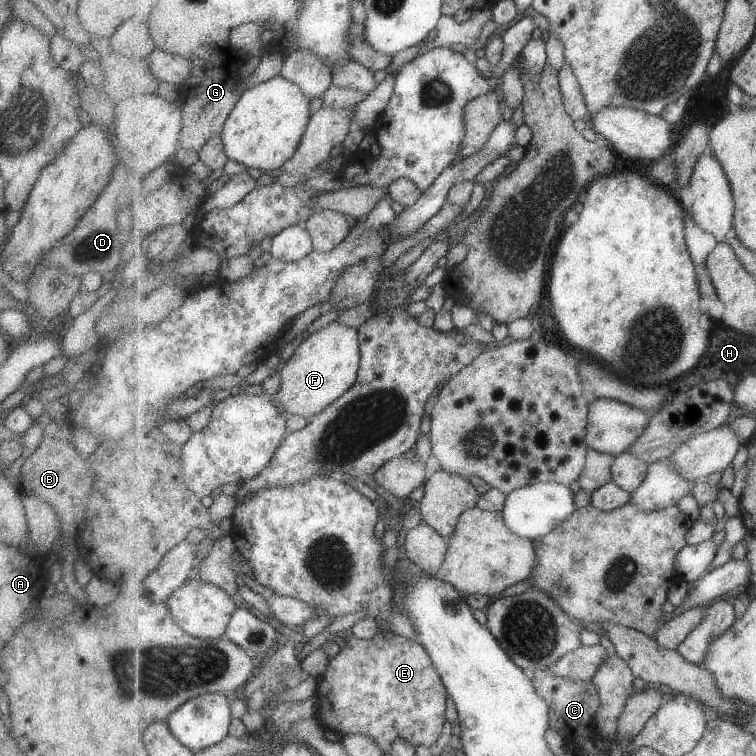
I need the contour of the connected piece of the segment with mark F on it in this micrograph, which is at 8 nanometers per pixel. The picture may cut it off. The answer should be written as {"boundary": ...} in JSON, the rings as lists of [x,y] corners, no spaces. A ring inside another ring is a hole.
{"boundary":[[[330,322],[313,332],[296,348],[280,371],[280,387],[276,396],[283,409],[292,416],[302,416],[310,422],[341,398],[357,382],[361,368],[361,342],[358,330]]]}

